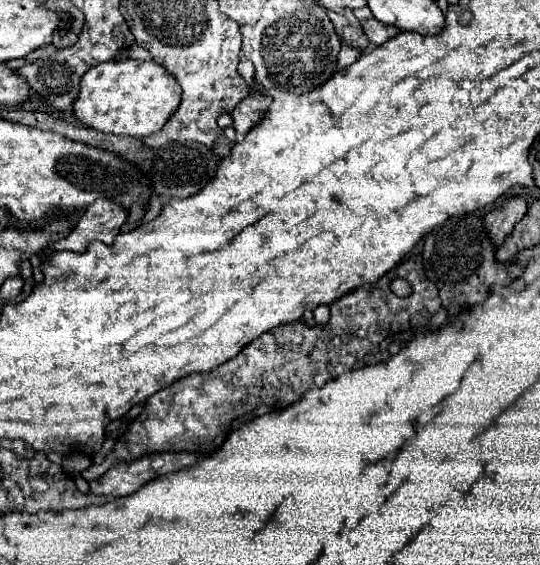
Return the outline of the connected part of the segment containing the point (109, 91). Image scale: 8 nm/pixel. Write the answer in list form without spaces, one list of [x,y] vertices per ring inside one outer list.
[[[125,59],[107,61],[89,69],[81,79],[81,91],[73,103],[77,119],[101,133],[147,137],[159,131],[181,103],[177,79],[157,61]]]

